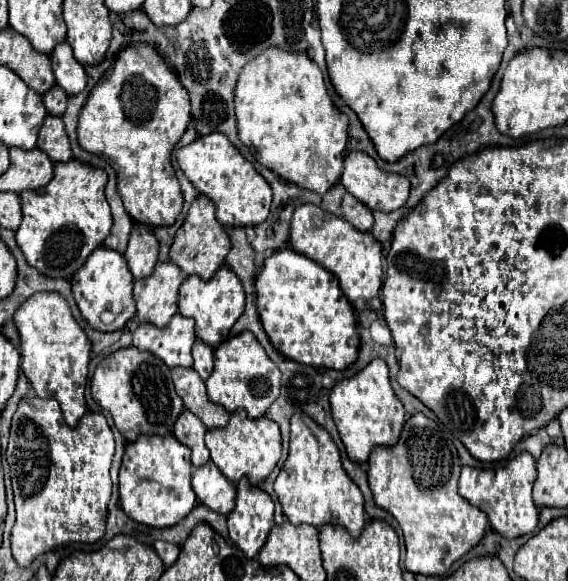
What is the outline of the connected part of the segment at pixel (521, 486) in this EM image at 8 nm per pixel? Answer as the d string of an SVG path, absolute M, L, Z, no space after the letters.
M521 453L505 467L497 467L497 469L463 467L459 477L459 493L471 505L487 513L491 527L499 535L507 539L515 539L531 533L539 523L539 509L531 497L533 483L535 483L535 459L531 453Z

